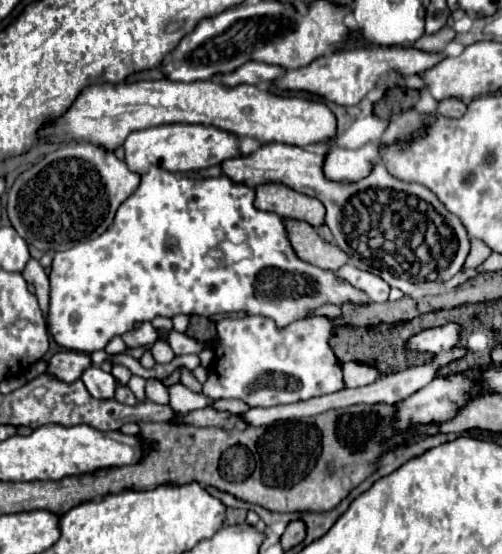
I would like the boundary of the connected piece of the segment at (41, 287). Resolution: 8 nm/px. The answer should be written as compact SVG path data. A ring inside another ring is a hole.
M30 258L28 264L24 266L22 276L24 276L26 282L32 282L32 284L34 284L34 288L36 288L36 298L38 298L38 302L40 302L42 312L46 314L46 312L48 312L48 288L50 288L50 284L48 284L48 276L44 274L44 268L40 266L38 260Z

